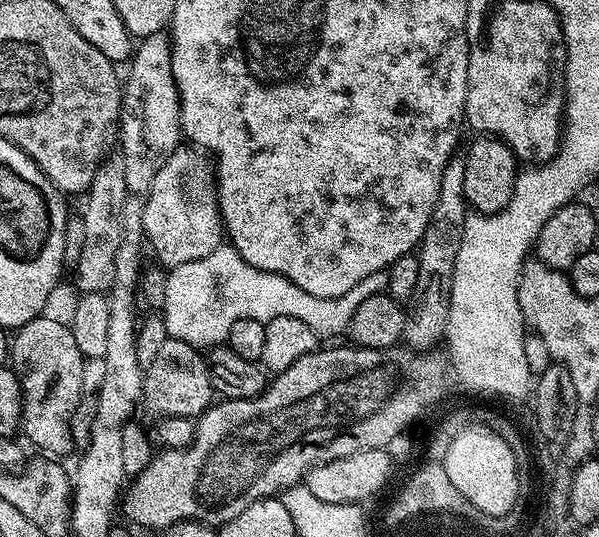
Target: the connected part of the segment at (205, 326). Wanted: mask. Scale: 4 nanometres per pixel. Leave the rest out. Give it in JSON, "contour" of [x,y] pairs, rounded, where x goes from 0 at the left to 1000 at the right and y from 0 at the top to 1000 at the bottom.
{"contour":[[[382,454],[366,456],[354,475],[341,475],[341,482],[321,482],[321,490],[301,490],[279,507],[279,540],[267,588],[277,601],[277,618],[285,628],[326,646],[356,646],[377,633],[381,616],[387,616],[387,601],[394,594],[427,594],[452,598],[467,587],[481,587],[487,594],[501,594],[521,609],[533,631],[564,628],[579,618],[588,587],[608,557],[614,557],[628,542],[626,518],[616,516],[581,549],[541,557],[528,549],[514,549],[494,527],[474,520],[474,512],[461,512],[447,505],[434,505],[421,497]]]}

